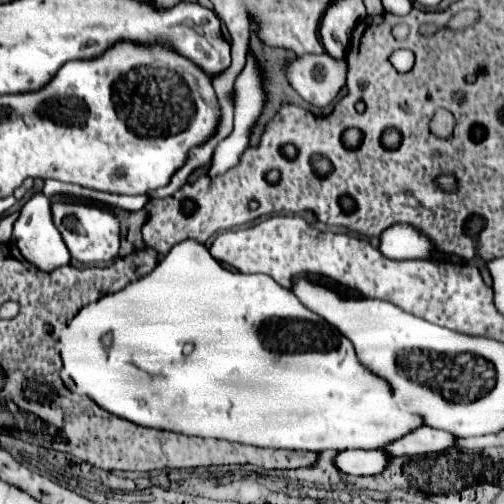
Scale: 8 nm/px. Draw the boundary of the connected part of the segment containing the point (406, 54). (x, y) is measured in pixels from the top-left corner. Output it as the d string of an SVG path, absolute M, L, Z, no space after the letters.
M395 50L389 60L399 72L409 72L413 68L413 52L409 50Z

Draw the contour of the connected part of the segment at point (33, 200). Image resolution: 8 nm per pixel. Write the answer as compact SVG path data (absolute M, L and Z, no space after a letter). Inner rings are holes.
M43 192L33 194L25 202L25 206L21 208L19 218L13 224L13 244L21 250L25 260L35 264L43 272L51 272L59 266L69 264L69 260L71 260L69 250L65 248L65 242L61 240L61 234L59 234L59 230L55 228L55 224L51 220L51 202Z

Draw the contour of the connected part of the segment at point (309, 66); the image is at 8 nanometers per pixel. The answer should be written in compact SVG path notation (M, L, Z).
M301 56L289 62L287 78L299 96L311 106L325 108L333 102L339 90L347 82L345 60L333 60L333 56Z

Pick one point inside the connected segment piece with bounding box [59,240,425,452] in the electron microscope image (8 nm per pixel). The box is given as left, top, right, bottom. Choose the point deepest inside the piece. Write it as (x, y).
(199, 350)

